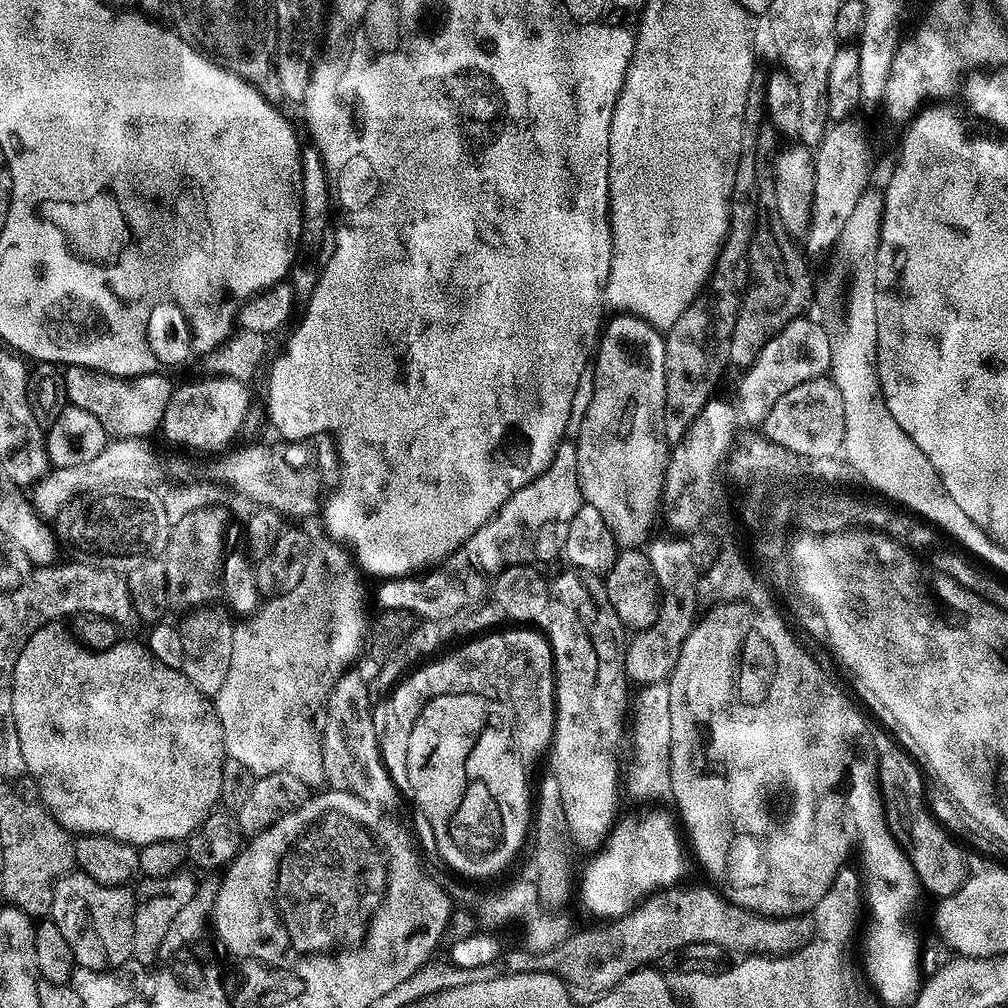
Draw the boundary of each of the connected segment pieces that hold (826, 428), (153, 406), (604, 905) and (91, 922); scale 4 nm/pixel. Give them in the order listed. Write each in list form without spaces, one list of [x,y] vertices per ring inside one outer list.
[[[823,376],[788,390],[774,402],[760,426],[763,437],[800,456],[819,458],[836,454],[842,440],[845,402],[831,377]]]
[[[67,365],[62,372],[62,396],[71,407],[93,415],[112,438],[144,438],[164,417],[166,402],[174,387],[164,374],[111,376],[86,366]]]
[[[644,812],[640,817],[621,815],[612,824],[597,856],[585,866],[584,877],[578,880],[580,896],[594,915],[615,921],[661,890],[679,885],[676,883],[684,876],[684,848],[680,845],[681,829],[669,812]]]
[[[79,870],[61,876],[52,890],[50,918],[62,930],[73,961],[82,968],[106,972],[132,959],[135,913],[136,897],[131,887],[102,886]]]

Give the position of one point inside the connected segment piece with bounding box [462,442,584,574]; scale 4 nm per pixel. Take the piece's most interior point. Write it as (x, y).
(554, 494)

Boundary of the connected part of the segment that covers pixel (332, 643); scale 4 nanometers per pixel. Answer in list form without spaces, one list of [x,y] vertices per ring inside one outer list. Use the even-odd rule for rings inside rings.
[[[317,535],[313,539],[306,570],[302,570],[302,582],[286,594],[271,597],[259,611],[245,619],[248,620],[245,624],[237,623],[232,634],[230,671],[214,698],[214,707],[222,726],[227,759],[242,762],[257,778],[281,772],[309,786],[325,783],[320,745],[324,707],[338,673],[351,665],[348,663],[366,644],[366,620],[364,624],[360,613],[361,569],[350,558],[349,549],[339,543],[332,544],[333,537],[329,536]]]

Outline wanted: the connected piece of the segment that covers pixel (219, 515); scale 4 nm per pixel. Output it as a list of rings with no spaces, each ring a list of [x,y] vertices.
[[[223,507],[198,509],[182,518],[171,529],[168,545],[164,548],[162,559],[166,566],[166,594],[169,609],[191,613],[213,603],[215,596],[222,592],[222,567],[224,549],[222,534],[224,532]]]

